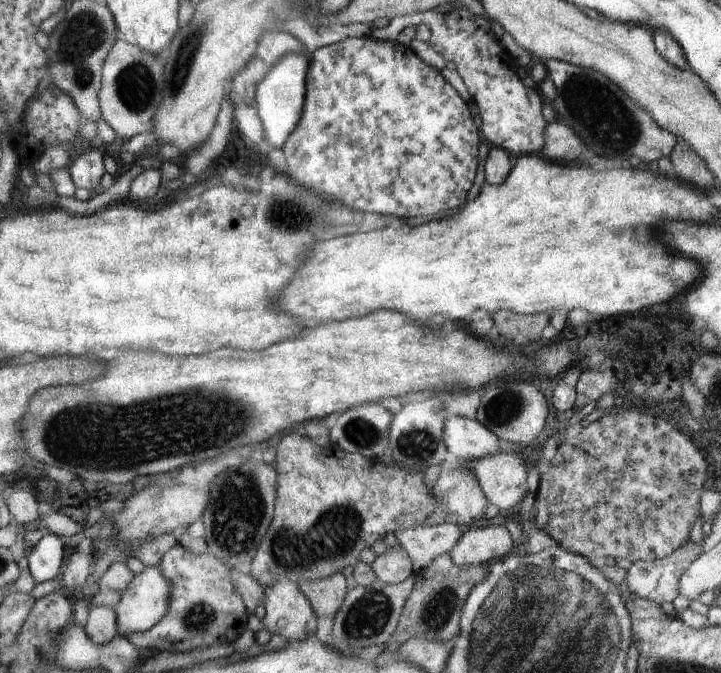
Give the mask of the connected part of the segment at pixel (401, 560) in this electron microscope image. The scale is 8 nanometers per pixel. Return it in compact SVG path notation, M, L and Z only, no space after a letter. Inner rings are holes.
M397 544L396 547L390 548L386 554L376 556L372 570L380 582L391 585L404 582L413 571L413 566L406 550Z

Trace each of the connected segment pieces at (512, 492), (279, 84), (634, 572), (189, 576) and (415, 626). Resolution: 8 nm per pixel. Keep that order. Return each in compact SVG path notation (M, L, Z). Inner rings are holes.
M500 451L494 456L467 461L462 468L468 468L478 478L478 484L488 502L496 508L514 508L526 500L528 482L526 464L514 452Z
M288 52L280 62L276 62L266 78L256 86L256 112L264 126L265 141L274 148L283 148L288 136L294 132L302 118L305 102L305 84L309 68L309 55Z
M686 541L666 558L633 562L627 570L626 584L638 597L661 605L680 595L678 580L702 552L701 544Z
M176 545L170 548L162 558L159 565L164 578L172 584L170 598L168 598L168 610L160 620L160 626L154 626L148 632L126 634L134 648L158 648L168 652L184 652L194 648L208 648L212 644L226 644L235 642L244 630L246 630L246 616L249 616L242 598L238 596L232 576L227 566L224 566L214 556L206 554L192 554ZM234 624L236 624L236 636L234 636Z
M449 553L437 556L425 569L417 571L412 592L402 608L397 628L386 643L386 653L392 653L413 636L445 645L452 643L459 634L459 622L466 598L485 579L485 575L485 566L456 566Z

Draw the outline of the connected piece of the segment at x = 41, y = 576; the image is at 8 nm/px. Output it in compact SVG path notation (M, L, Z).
M47 534L31 548L27 559L29 571L36 583L54 580L60 577L62 560L66 559L67 550L63 539Z

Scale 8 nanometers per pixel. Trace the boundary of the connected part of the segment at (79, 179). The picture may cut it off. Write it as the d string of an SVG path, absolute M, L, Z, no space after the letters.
M92 145L73 156L68 168L75 188L86 188L93 192L105 174L103 153Z

